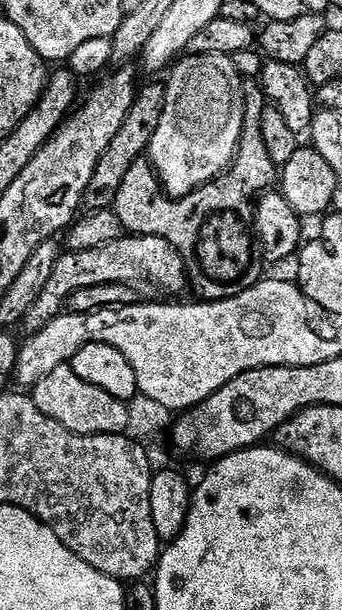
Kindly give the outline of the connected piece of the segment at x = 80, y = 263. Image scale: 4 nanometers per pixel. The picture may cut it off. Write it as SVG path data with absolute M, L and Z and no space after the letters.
M122 235L111 242L102 243L93 249L64 252L59 256L51 277L43 291L25 312L21 322L26 334L39 332L62 314L66 301L74 291L91 288L99 284L127 284L144 296L157 299L178 298L188 288L189 267L184 261L182 250L166 237L147 235Z

